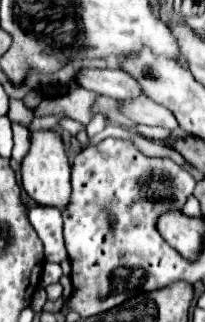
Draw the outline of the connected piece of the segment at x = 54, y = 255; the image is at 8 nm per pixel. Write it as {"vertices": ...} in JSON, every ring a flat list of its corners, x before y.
{"vertices":[[32,206,28,208,30,222,34,230,38,232,40,240,44,242,44,252,46,252,46,262,62,262,66,260,66,248,64,248,64,238,62,238,62,218,56,208,42,208,42,206]]}

